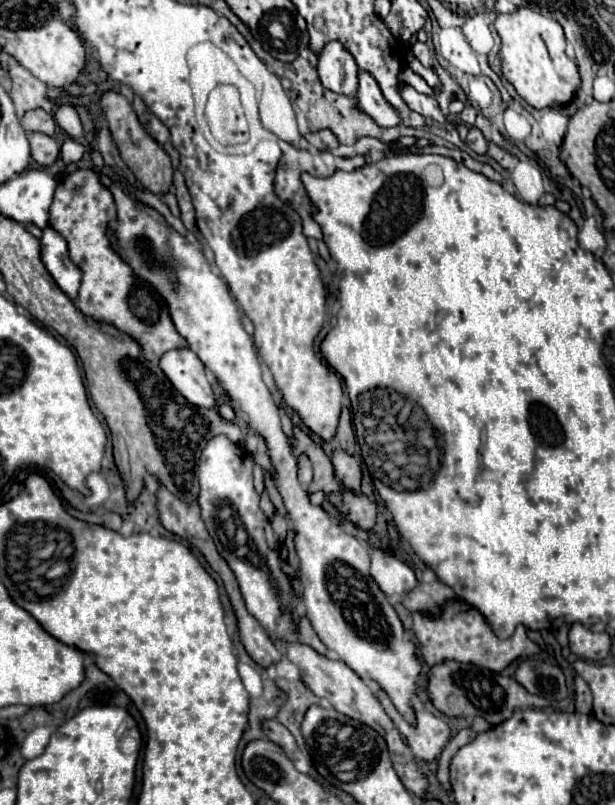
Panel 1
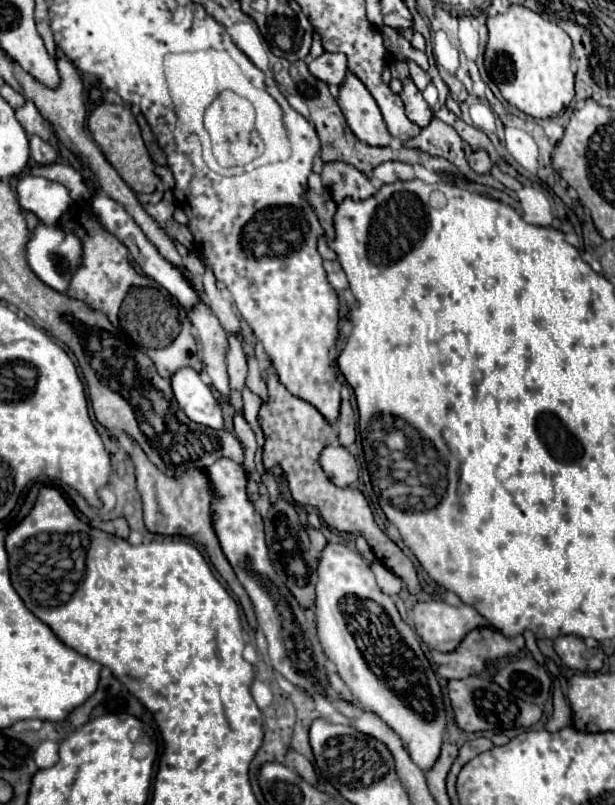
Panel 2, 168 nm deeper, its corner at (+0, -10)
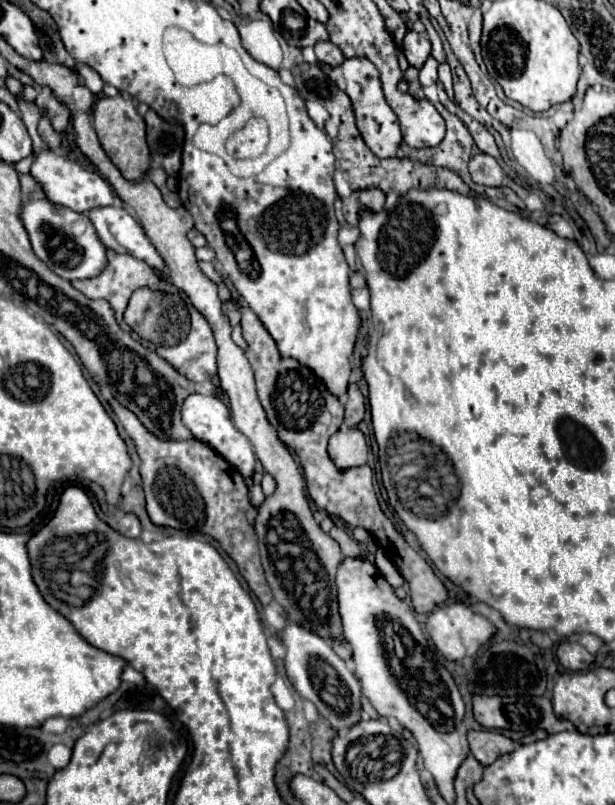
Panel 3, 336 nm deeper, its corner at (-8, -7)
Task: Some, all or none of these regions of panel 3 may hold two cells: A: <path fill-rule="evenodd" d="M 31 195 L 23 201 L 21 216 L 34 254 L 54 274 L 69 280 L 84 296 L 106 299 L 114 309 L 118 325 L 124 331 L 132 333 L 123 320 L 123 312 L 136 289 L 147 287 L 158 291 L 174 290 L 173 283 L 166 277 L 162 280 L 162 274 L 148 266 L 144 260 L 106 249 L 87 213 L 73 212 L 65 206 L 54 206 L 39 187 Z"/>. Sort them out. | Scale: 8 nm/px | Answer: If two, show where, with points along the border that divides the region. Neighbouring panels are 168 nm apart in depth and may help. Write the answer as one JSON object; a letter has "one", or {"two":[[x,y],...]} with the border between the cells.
{"A":{"two":[[107,249],[105,251],[105,265],[97,274],[71,282]]}}

